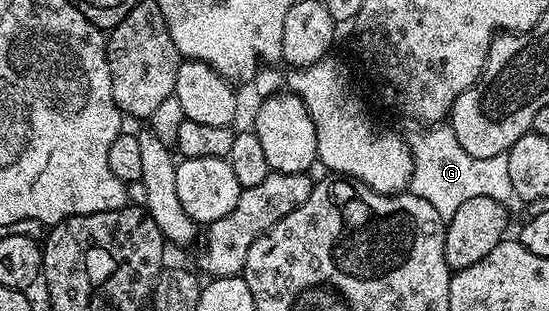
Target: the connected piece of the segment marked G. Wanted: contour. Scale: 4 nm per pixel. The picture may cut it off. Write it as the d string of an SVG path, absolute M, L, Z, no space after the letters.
M429 125L418 133L414 139L408 140L409 149L413 153L413 177L408 190L418 195L443 220L450 219L463 205L463 201L471 201L471 197L491 197L502 201L514 198L511 189L511 177L507 170L507 154L495 157L471 157L463 145L459 145L459 137L455 137L452 126Z

